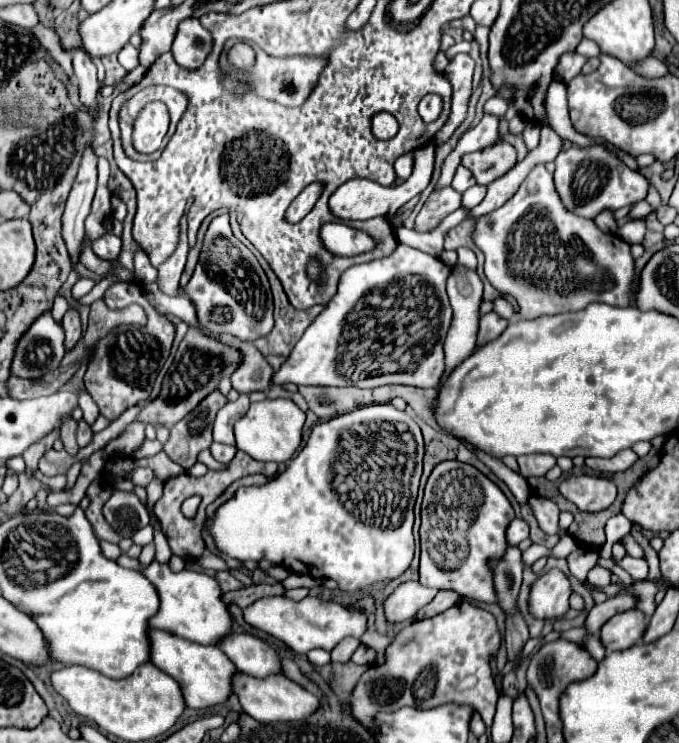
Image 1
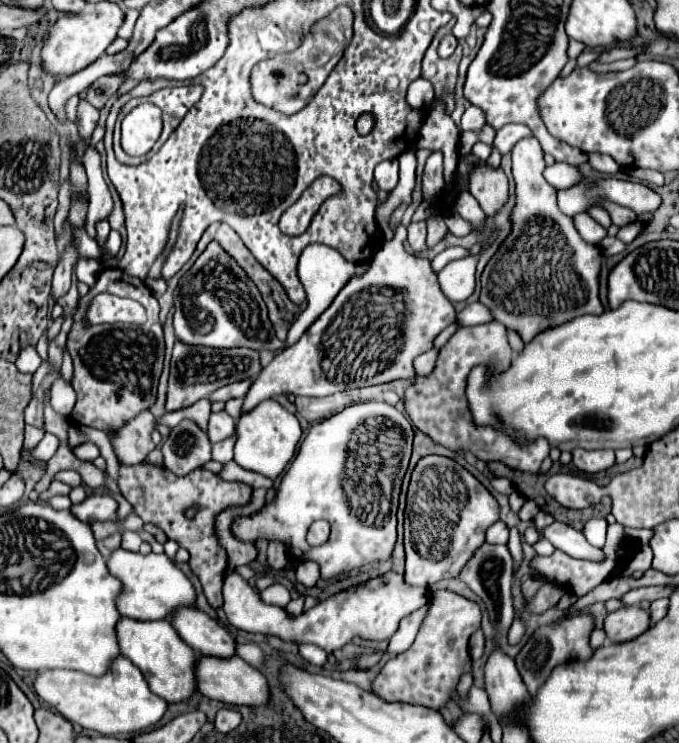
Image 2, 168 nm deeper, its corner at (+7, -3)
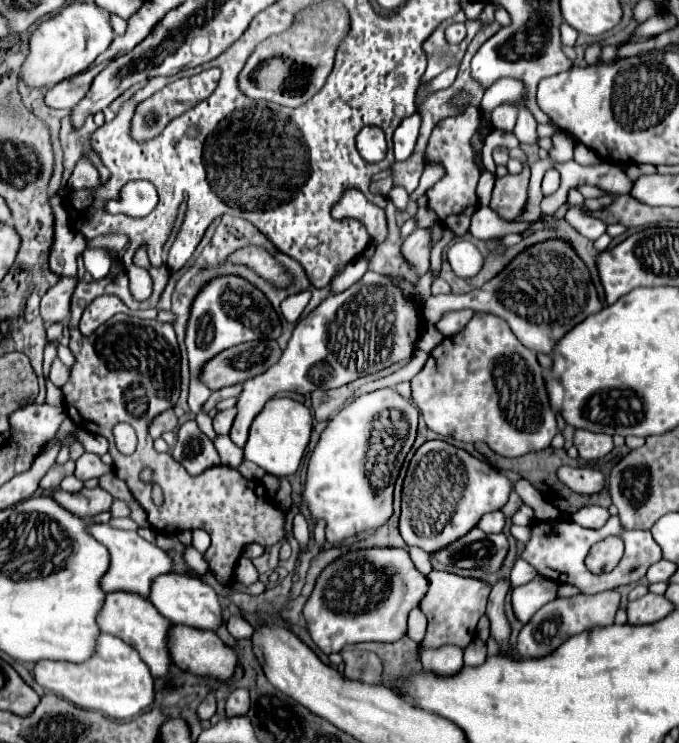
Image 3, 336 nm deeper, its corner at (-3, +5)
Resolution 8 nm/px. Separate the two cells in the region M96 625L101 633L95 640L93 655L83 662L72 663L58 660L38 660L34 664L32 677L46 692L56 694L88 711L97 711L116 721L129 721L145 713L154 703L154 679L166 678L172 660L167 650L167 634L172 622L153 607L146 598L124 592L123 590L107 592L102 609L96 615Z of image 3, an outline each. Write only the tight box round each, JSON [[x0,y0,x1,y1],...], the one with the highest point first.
[[96,590,173,679],[32,633,155,721]]

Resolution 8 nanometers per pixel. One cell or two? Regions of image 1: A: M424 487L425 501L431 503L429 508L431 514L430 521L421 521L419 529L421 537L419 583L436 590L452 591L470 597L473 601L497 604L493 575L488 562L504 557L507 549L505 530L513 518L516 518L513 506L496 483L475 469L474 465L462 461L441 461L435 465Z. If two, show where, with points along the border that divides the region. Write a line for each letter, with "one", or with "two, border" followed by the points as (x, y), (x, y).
A: one

